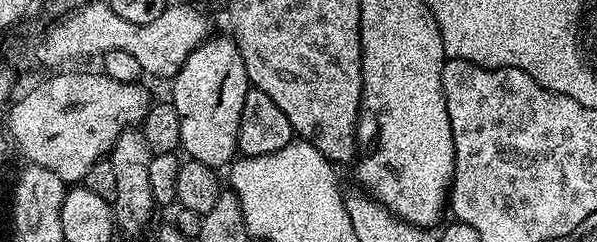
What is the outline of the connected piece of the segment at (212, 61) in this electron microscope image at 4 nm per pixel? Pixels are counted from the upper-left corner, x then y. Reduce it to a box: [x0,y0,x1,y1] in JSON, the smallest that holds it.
[171,36,251,168]

